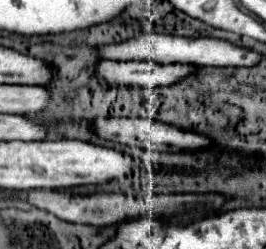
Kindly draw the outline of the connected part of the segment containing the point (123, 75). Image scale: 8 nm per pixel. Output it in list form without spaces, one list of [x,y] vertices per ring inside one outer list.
[[[100,61],[96,67],[98,75],[108,85],[140,85],[140,87],[162,87],[172,85],[186,77],[190,65],[158,65],[152,61]]]

